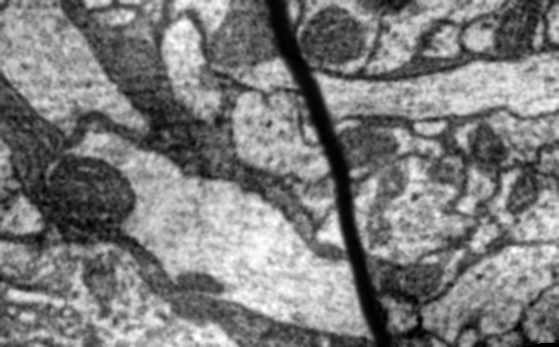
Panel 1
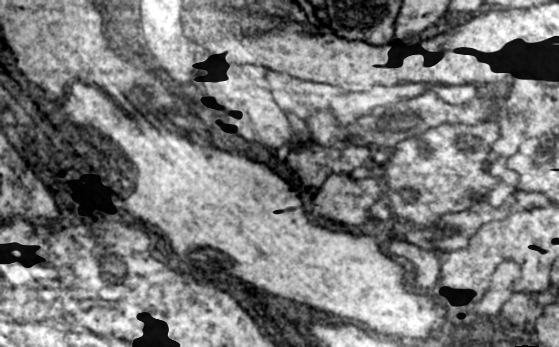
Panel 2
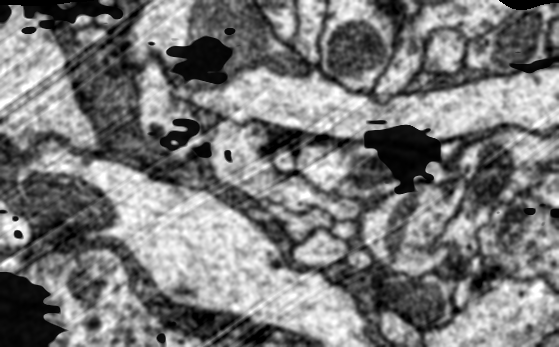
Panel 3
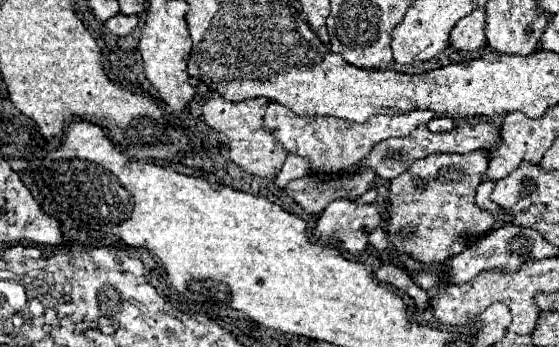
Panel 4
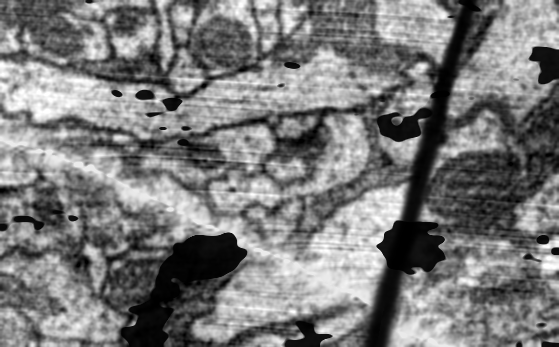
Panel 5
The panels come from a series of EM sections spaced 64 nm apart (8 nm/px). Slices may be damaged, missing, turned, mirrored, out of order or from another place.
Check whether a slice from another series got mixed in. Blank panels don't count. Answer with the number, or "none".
none

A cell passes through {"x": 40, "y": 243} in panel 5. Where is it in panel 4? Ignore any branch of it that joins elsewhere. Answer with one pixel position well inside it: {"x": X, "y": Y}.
{"x": 540, "y": 201}

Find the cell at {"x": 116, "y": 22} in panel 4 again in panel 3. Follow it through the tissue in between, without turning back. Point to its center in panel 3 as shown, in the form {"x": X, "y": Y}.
{"x": 92, "y": 36}

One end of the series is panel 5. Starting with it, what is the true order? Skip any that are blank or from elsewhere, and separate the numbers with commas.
5, 3, 1, 2, 4

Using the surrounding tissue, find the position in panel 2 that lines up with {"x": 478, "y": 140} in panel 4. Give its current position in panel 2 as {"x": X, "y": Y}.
{"x": 493, "y": 107}

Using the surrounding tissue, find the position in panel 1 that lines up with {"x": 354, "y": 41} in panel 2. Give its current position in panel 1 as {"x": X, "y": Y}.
{"x": 325, "y": 72}

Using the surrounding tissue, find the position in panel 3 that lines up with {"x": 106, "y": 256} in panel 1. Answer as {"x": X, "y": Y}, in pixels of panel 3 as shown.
{"x": 97, "y": 268}

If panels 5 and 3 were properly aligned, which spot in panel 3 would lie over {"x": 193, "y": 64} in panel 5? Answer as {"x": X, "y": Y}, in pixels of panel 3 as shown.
{"x": 382, "y": 75}

